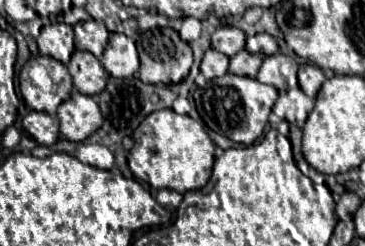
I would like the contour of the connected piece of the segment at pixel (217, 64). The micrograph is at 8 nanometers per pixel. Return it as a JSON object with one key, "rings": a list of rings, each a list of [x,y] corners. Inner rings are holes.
{"rings":[[[209,49],[205,51],[205,57],[201,61],[201,73],[205,79],[215,79],[215,77],[223,77],[229,69],[229,57],[215,51],[215,49]]]}

